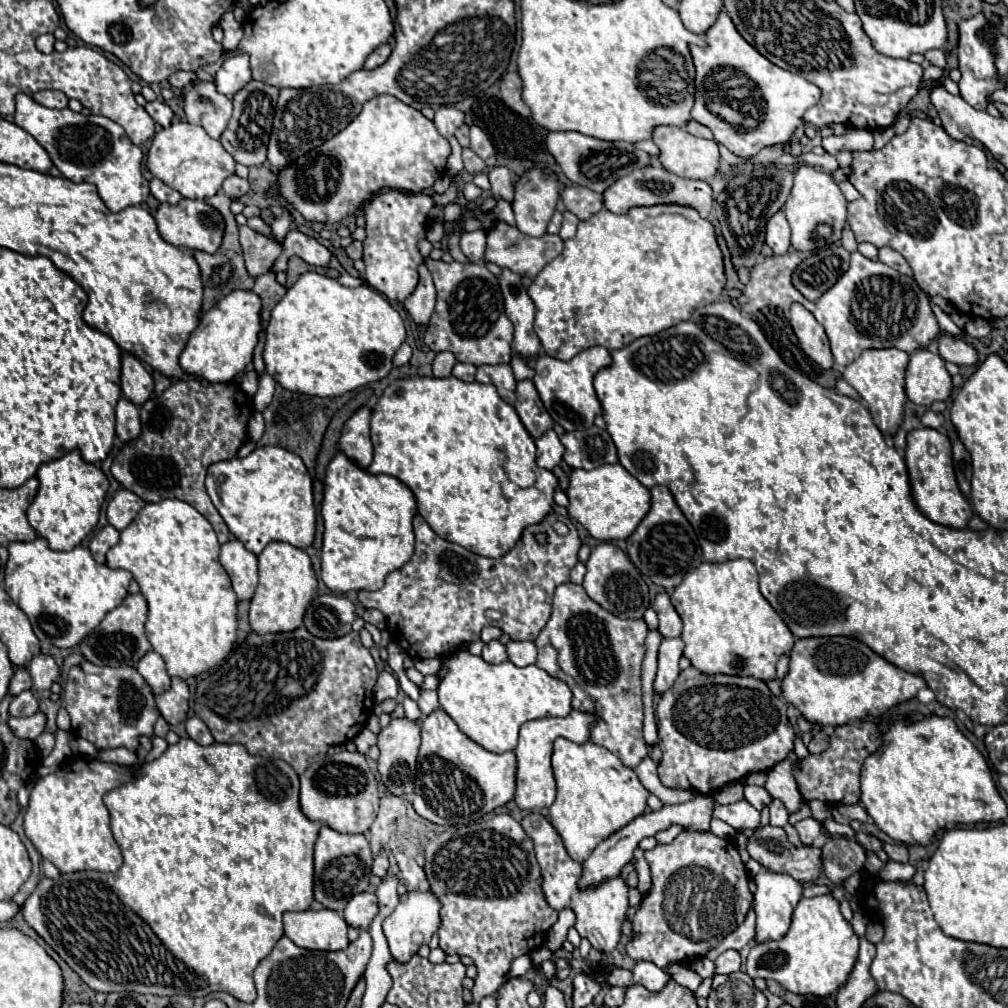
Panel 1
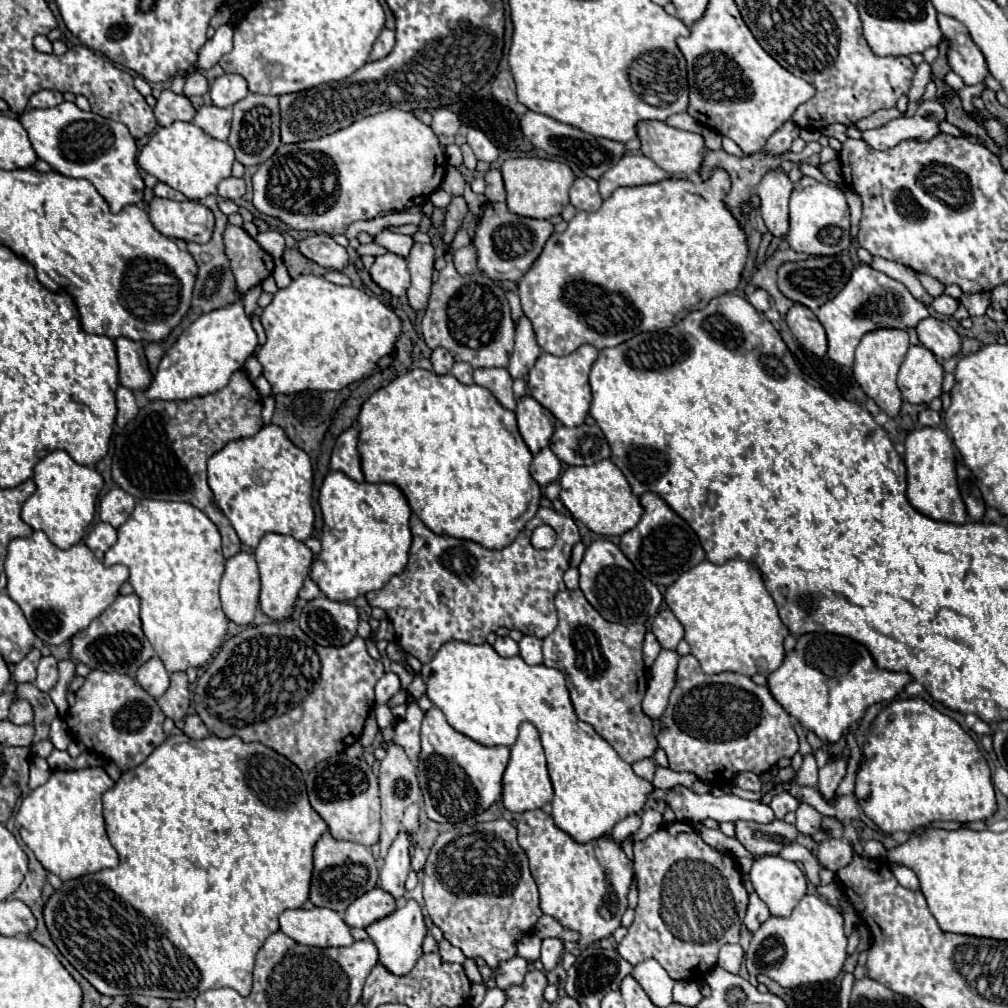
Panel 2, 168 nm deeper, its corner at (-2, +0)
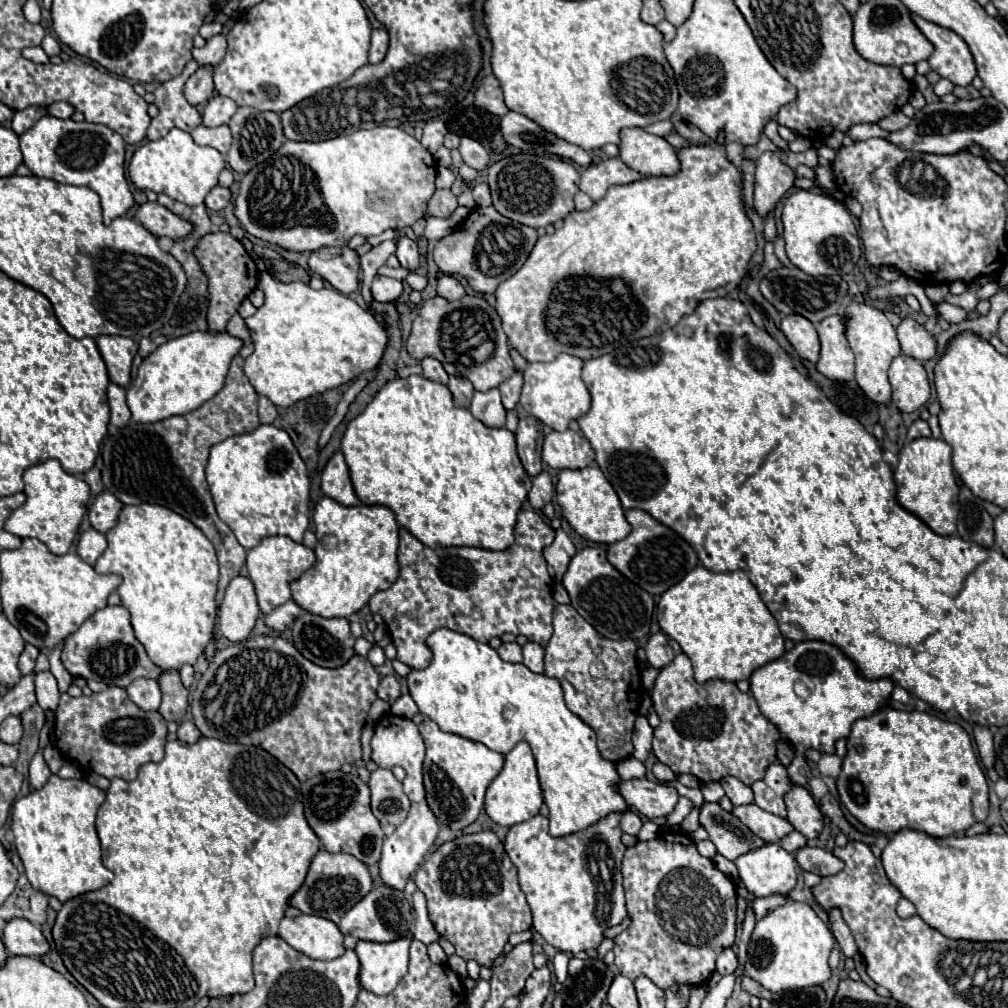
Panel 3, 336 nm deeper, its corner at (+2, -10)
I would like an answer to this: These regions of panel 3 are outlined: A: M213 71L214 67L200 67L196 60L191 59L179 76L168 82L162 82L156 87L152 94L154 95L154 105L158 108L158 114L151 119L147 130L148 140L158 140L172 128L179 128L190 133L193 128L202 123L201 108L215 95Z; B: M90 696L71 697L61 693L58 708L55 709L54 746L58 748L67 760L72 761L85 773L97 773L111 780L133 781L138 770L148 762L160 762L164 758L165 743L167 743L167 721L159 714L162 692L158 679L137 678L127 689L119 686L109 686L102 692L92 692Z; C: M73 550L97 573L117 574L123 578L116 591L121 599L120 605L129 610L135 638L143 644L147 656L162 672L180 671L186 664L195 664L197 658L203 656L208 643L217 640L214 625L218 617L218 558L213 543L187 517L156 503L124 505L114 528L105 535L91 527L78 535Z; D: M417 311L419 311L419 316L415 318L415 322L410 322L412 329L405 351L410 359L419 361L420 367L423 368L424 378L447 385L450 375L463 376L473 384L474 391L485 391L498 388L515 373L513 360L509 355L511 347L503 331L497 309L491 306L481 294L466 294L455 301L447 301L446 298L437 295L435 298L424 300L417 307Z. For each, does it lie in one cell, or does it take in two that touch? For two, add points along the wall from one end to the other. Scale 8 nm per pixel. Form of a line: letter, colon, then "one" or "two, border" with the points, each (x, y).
A: two, border (200, 67), (184, 82), (182, 87), (184, 97), (192, 105), (200, 108)
B: two, border (126, 689), (128, 697), (136, 705), (145, 710), (157, 711)
C: two, border (106, 535), (106, 548), (98, 556), (94, 566)
D: two, border (419, 361), (426, 356), (434, 357), (449, 375)

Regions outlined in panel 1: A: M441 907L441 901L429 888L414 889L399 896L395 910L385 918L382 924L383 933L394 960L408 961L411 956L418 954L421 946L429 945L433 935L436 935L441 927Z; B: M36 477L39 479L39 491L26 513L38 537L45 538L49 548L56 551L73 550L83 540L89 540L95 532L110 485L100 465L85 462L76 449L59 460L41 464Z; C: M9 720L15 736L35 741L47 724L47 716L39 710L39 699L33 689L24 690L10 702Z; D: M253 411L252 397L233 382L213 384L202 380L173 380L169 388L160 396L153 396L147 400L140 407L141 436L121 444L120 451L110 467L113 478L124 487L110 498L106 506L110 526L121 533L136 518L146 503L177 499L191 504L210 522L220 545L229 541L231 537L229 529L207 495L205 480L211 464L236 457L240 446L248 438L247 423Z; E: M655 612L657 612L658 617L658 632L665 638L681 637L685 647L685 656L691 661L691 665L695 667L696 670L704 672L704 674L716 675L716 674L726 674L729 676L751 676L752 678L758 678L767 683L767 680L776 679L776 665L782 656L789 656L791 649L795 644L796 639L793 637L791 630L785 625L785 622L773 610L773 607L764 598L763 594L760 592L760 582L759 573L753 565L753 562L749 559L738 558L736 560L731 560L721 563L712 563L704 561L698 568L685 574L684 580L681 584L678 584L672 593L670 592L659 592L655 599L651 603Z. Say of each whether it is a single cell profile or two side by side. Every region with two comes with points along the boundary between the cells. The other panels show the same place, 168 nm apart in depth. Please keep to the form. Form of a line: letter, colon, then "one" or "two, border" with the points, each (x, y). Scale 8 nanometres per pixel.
A: one
B: one
C: two, border (39, 710), (30, 715), (10, 717)
D: two, border (123, 488), (133, 491), (146, 502)
E: two, border (671, 593), (670, 602), (682, 622), (680, 636)

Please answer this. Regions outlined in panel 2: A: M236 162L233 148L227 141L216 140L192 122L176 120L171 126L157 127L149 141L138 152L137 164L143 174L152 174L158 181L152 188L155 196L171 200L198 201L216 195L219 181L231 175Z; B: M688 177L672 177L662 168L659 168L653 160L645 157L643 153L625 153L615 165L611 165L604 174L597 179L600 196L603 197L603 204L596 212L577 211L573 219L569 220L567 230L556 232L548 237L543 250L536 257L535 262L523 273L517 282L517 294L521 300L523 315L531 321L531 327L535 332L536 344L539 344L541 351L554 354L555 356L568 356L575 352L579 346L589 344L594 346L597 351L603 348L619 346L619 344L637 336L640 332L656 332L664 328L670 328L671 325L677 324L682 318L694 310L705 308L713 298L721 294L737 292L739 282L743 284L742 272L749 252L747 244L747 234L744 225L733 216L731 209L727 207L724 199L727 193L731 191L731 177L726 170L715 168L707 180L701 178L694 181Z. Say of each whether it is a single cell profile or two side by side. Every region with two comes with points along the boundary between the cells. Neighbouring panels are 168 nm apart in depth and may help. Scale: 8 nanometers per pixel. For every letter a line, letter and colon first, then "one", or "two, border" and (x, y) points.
A: two, border (158, 182), (167, 183), (180, 191), (186, 198)
B: two, border (671, 177), (664, 177), (651, 183), (641, 183), (639, 185), (619, 185), (604, 199)

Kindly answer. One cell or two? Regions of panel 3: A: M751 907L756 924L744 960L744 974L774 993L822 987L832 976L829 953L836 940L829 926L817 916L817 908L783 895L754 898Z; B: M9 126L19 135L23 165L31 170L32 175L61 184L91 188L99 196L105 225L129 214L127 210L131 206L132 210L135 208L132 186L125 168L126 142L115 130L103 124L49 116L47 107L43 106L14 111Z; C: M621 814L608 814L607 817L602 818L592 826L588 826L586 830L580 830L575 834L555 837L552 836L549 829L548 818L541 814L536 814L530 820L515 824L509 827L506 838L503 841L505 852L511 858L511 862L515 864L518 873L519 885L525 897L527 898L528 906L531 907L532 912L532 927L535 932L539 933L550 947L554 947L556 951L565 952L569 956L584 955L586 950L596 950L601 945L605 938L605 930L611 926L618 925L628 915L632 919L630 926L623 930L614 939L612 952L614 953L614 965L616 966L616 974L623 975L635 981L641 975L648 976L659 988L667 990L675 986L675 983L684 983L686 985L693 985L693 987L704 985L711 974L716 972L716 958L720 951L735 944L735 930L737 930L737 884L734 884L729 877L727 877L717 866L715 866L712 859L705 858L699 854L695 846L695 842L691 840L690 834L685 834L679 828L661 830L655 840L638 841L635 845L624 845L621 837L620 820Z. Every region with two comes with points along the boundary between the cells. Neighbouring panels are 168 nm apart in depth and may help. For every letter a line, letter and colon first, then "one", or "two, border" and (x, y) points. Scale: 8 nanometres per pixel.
A: two, border (787, 898), (784, 903), (775, 907), (756, 921)
B: two, border (47, 115), (43, 115), (29, 129), (19, 135)
C: two, border (627, 846), (622, 855), (620, 872), (625, 907), (628, 914)

